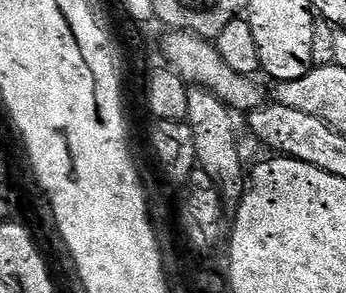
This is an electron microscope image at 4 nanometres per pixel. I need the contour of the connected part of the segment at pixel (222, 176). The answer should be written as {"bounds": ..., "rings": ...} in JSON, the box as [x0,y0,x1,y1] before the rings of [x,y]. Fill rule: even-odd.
{"bounds":[185,87,248,211],"rings":[[[194,87],[186,94],[188,111],[185,122],[192,131],[192,139],[196,143],[197,168],[212,179],[218,189],[218,195],[223,206],[233,211],[238,208],[238,200],[246,190],[248,180],[247,170],[242,170],[242,153],[238,150],[238,133],[234,130],[234,117],[229,105],[206,89]]]}

